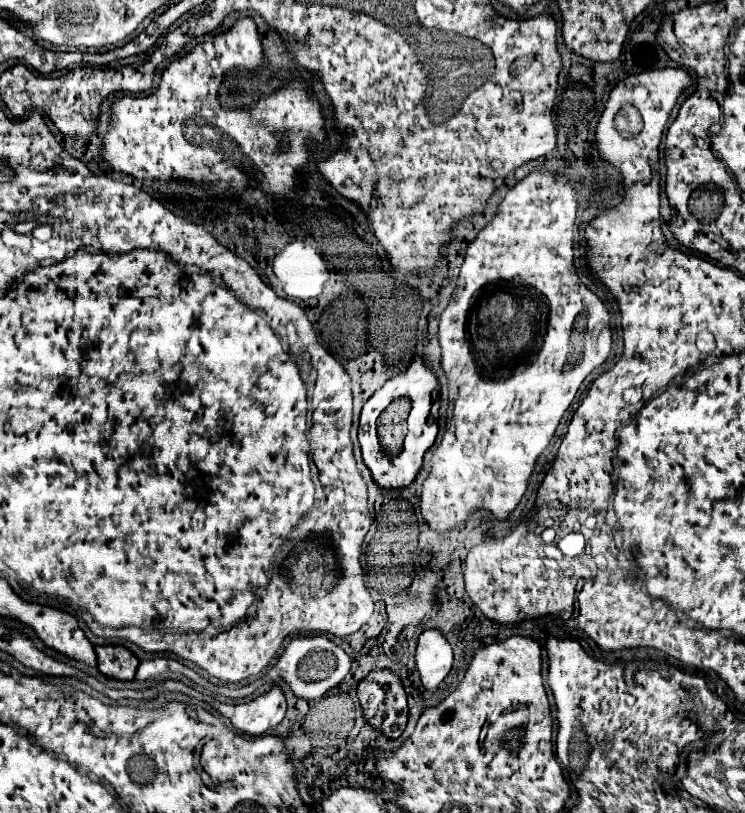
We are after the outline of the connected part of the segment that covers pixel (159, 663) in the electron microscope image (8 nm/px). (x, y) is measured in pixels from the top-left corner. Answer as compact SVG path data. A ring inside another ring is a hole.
M154 658L154 660L146 660L138 666L138 672L136 672L136 680L144 682L144 680L150 680L162 672L168 672L168 660L166 658Z

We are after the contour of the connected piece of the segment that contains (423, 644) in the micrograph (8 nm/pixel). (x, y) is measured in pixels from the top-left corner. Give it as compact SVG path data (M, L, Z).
M426 630L418 638L416 668L426 690L436 690L452 668L452 648L438 630Z

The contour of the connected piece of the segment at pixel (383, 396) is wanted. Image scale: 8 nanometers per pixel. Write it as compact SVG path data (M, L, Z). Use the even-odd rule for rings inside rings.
M416 356L406 372L402 372L396 378L388 380L386 386L382 386L380 390L374 392L374 396L364 404L362 414L360 414L358 442L360 442L360 450L362 450L362 460L368 466L374 484L378 488L386 490L386 492L400 490L404 486L408 488L416 480L416 476L422 468L422 458L424 458L426 450L434 444L436 434L438 434L438 384L436 384L436 376L424 366L422 358ZM398 396L408 398L412 408L410 408L410 414L408 414L408 420L406 420L408 434L406 434L406 440L404 440L404 448L396 458L390 458L386 454L382 454L382 448L378 444L376 420Z

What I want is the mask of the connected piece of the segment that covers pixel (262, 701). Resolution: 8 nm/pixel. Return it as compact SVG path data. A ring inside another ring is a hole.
M272 688L268 694L242 704L220 704L214 708L226 716L234 728L248 736L262 736L266 730L278 726L286 714L286 698L280 688Z

